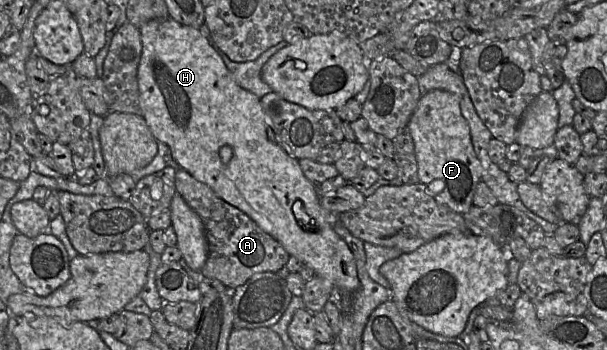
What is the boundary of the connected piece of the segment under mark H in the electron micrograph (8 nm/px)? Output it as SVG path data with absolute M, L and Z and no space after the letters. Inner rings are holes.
M168 17L165 19L150 20L141 25L139 31L142 41L142 54L137 70L140 115L145 119L156 140L169 146L172 156L180 168L186 170L198 181L209 186L220 198L248 215L263 231L277 240L290 256L296 257L303 265L313 269L317 276L329 280L333 285L333 297L335 291L346 296L353 294L359 288L360 282L354 255L347 243L334 230L334 226L338 221L338 215L329 212L321 206L320 197L312 182L304 176L298 159L293 158L279 144L268 139L267 129L269 125L260 98L239 86L212 42L205 38L199 29L182 25ZM225 145L230 146L232 149L232 158L228 163L223 163L219 156L219 150ZM304 211L310 219L304 219Z

